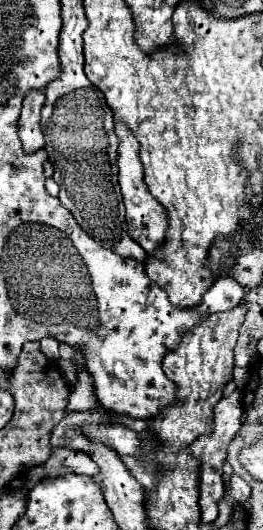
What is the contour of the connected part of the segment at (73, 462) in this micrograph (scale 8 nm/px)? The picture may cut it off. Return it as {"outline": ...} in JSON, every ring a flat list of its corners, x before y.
{"outline":[[68,450,68,472,76,472,76,474,86,474,86,476,94,476,98,472,98,466,90,460,90,456,86,456,84,452,76,452,76,450]]}

